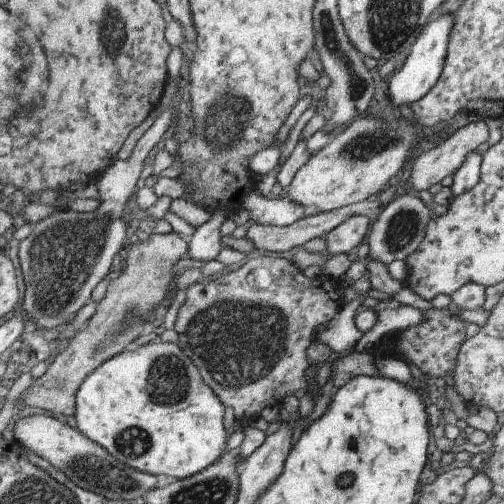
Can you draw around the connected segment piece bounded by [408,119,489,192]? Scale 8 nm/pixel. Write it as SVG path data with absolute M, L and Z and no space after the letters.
M481 119L477 122L472 122L464 127L459 128L454 133L449 134L446 138L436 142L427 152L423 152L418 156L410 170L410 178L408 182L412 184L412 188L418 192L428 190L430 186L442 182L446 176L454 174L458 168L464 164L466 156L470 152L475 152L480 144L484 144L489 137L489 125L487 121Z

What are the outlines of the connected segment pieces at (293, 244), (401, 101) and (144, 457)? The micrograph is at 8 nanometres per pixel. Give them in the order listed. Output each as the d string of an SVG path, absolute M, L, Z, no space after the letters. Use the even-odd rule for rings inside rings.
M378 195L369 196L366 200L360 201L356 204L343 206L338 210L331 210L321 212L320 214L306 214L302 220L298 220L296 224L288 226L270 225L264 226L263 224L254 224L249 227L246 238L252 240L256 244L256 248L262 250L270 250L271 252L286 252L294 250L294 248L302 248L308 240L314 238L324 238L328 232L332 232L339 224L342 224L352 216L366 216L366 218L375 220L379 215L380 208L384 204L378 200Z
M445 15L429 21L422 29L420 36L412 45L410 54L406 57L403 66L394 72L390 78L388 87L388 97L390 103L397 109L402 106L411 108L414 102L424 98L432 90L432 86L438 82L448 52L448 42L450 42L450 30L452 30L452 20L454 15Z
M151 342L139 349L124 351L122 354L112 358L112 360L108 360L104 366L100 366L100 368L82 384L76 400L78 404L78 414L75 416L75 425L77 425L85 435L88 435L92 440L95 440L98 444L107 448L117 459L124 462L124 464L129 464L134 468L140 468L140 470L144 470L144 472L155 475L166 474L166 476L174 476L178 481L188 480L188 478L192 478L192 476L196 476L196 474L200 474L208 470L211 466L214 466L219 458L223 458L222 454L227 452L226 444L228 444L231 436L230 432L228 433L226 424L224 424L227 405L224 404L218 394L210 388L210 384L206 384L206 380L204 380L204 376L200 374L198 366L196 366L196 364L192 362L192 358L180 348L179 343Z

